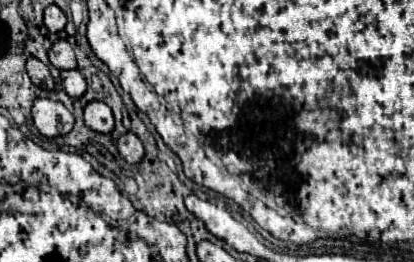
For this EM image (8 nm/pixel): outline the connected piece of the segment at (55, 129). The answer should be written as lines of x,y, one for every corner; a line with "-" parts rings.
35,99
33,109
33,123
45,137
59,137
67,135
73,129
73,115
61,101
51,99

